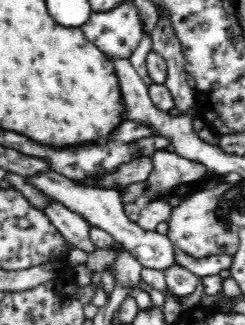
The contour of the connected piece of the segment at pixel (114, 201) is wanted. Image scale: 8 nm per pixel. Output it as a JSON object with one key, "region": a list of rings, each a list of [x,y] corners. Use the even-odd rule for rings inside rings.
{"region":[[[53,170],[34,175],[34,177],[28,177],[26,182],[45,196],[55,199],[70,211],[83,217],[92,227],[103,229],[106,233],[109,233],[117,241],[118,246],[129,251],[130,255],[133,255],[142,264],[143,268],[162,272],[177,264],[174,253],[175,247],[167,234],[142,229],[124,214],[124,203],[121,200],[120,191],[114,188],[100,189],[77,185],[73,180]]]}

